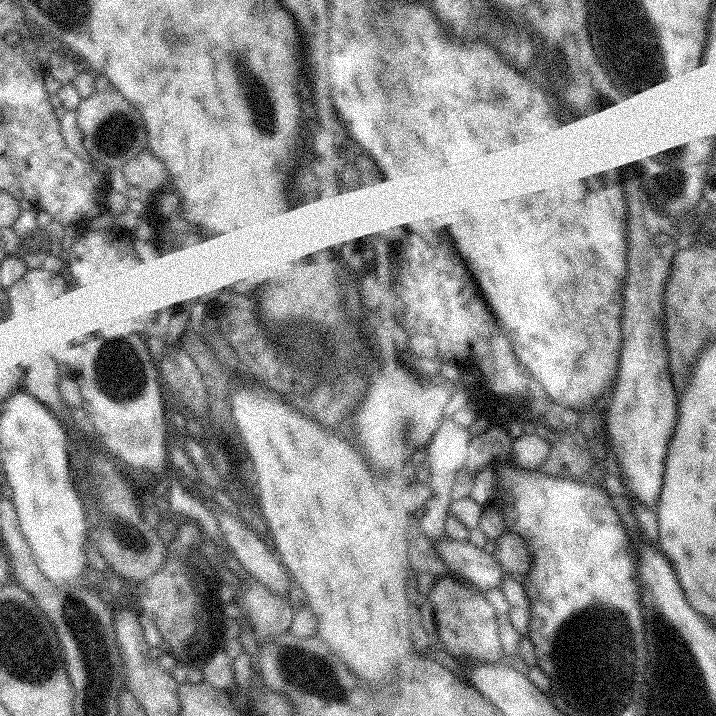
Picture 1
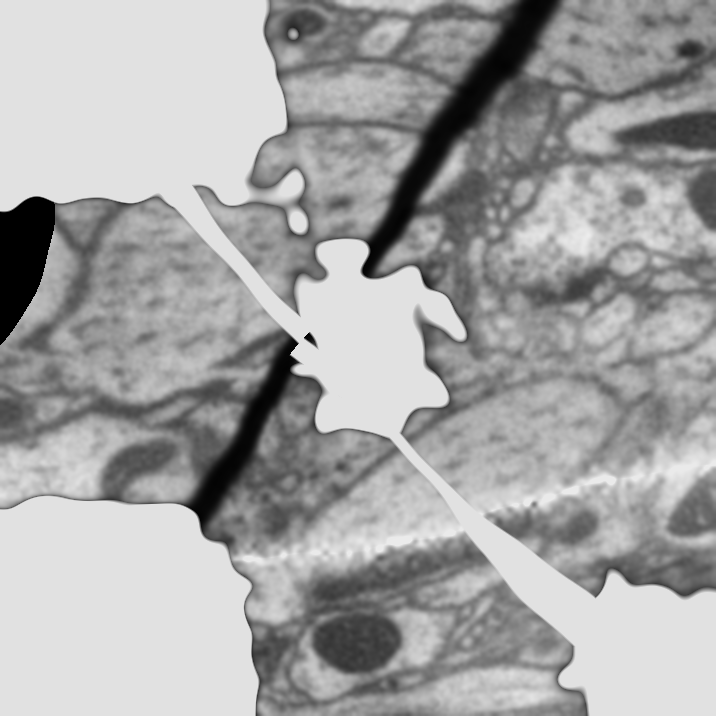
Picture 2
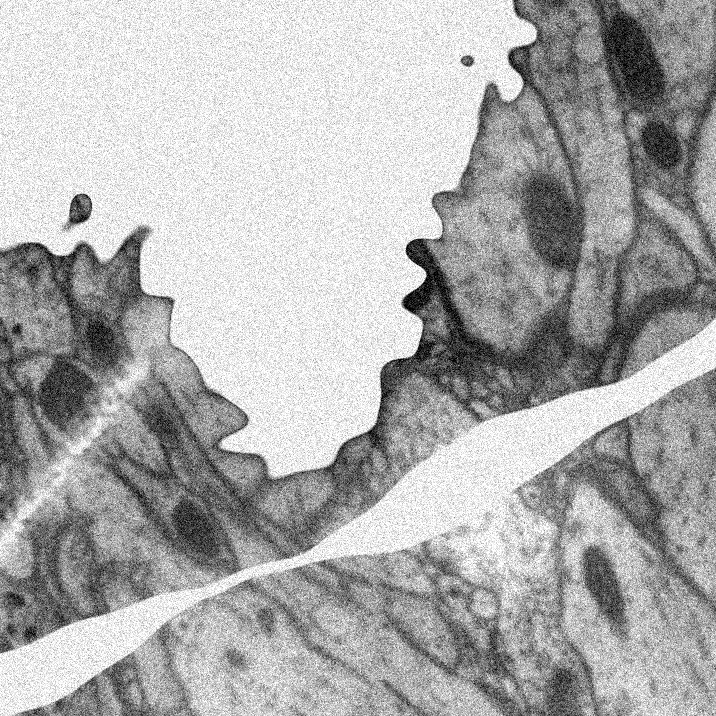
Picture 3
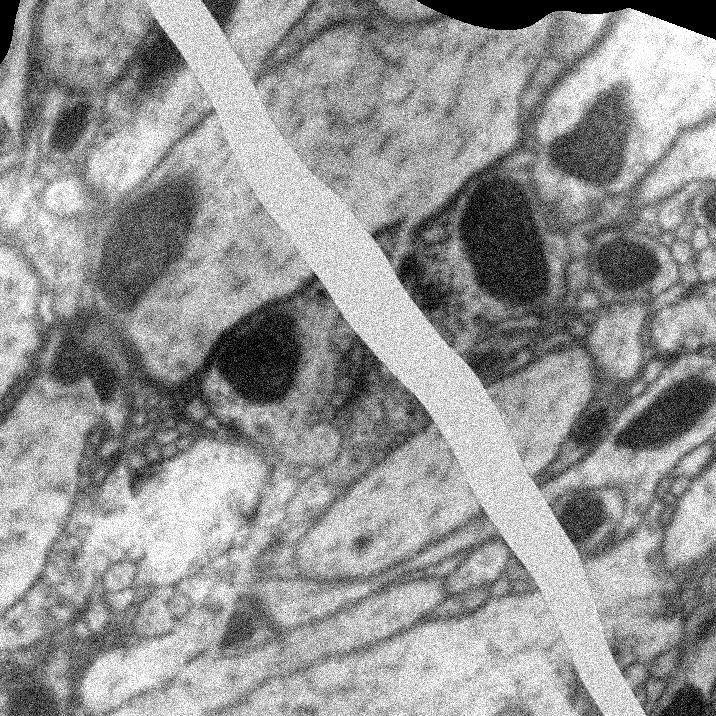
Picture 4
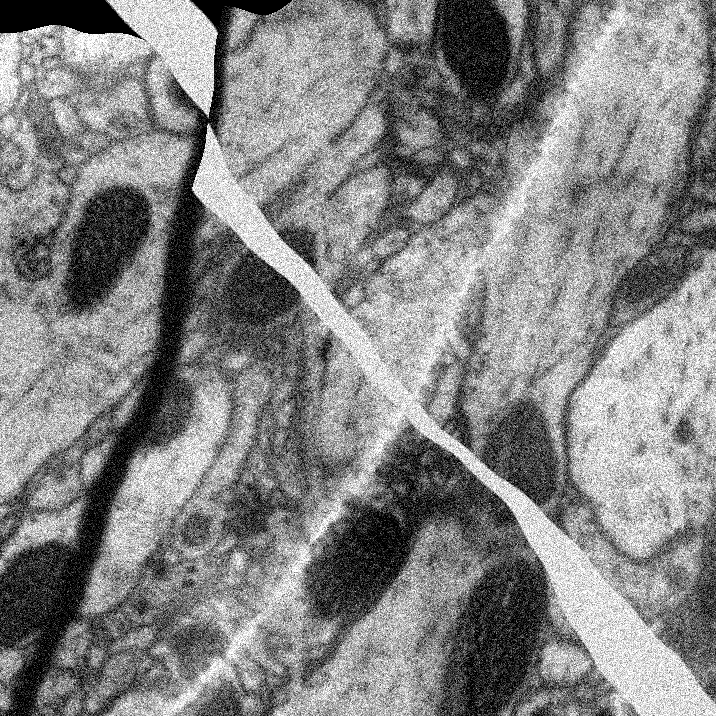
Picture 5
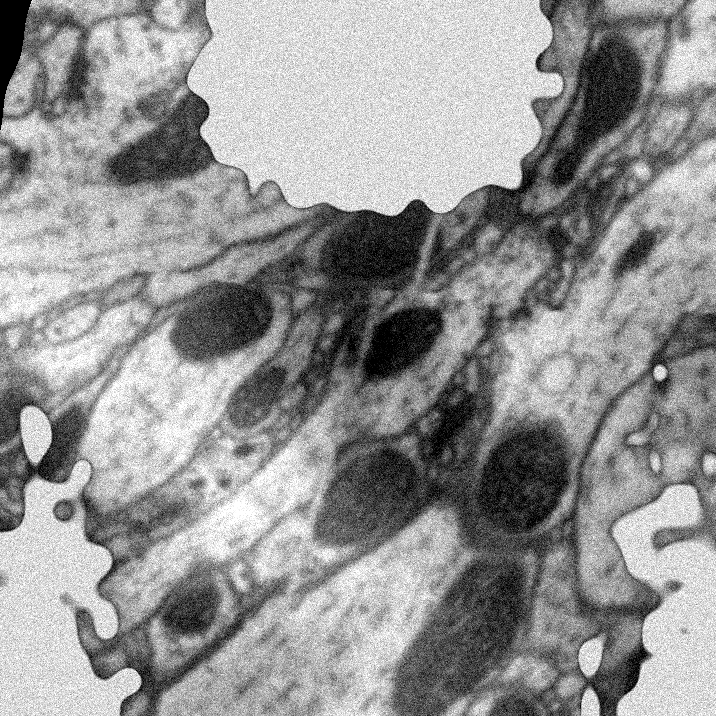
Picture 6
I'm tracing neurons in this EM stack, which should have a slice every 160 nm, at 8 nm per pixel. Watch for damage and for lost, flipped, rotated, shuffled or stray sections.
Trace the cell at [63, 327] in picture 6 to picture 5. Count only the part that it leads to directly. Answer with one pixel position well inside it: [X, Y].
[62, 485]

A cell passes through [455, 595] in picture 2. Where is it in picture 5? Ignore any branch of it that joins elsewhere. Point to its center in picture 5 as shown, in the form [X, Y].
[97, 460]

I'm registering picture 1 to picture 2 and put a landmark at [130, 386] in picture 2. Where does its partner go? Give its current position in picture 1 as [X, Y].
[303, 32]

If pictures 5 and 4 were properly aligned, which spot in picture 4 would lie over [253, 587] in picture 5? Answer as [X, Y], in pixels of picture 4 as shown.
[439, 303]

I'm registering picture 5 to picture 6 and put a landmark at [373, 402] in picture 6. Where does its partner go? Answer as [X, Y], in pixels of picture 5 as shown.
[346, 464]

